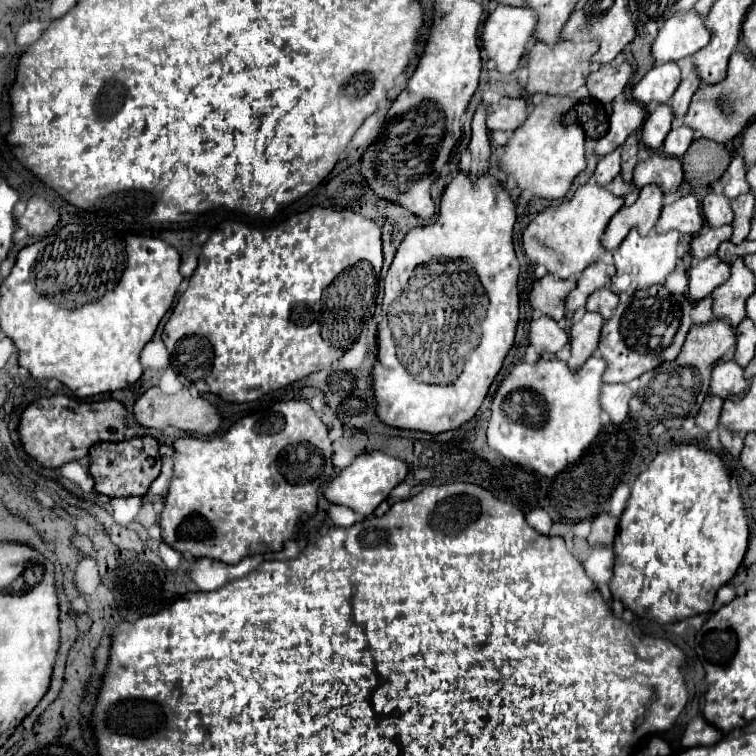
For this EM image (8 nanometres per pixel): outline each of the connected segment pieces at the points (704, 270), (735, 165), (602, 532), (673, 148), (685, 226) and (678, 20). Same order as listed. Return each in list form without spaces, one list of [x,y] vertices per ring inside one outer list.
[[[717,254],[695,262],[689,270],[689,298],[701,300],[709,296],[719,284],[723,284],[729,278],[729,272],[729,264]]]
[[[737,154],[737,156],[731,160],[727,172],[721,176],[725,196],[729,196],[729,198],[737,198],[739,194],[749,192],[749,182],[745,180],[745,172],[747,172],[745,160],[743,160],[741,154]]]
[[[601,512],[593,518],[593,530],[589,534],[589,544],[611,544],[617,534],[617,522],[619,518]]]
[[[677,124],[667,134],[667,138],[663,142],[663,152],[667,156],[681,158],[687,152],[687,148],[689,148],[691,142],[693,142],[693,130],[689,126],[685,126],[685,124]]]
[[[683,196],[677,202],[663,206],[663,212],[659,216],[655,230],[657,232],[679,230],[685,234],[695,234],[701,230],[701,226],[703,226],[703,214],[697,198]]]
[[[695,10],[677,12],[663,22],[653,42],[653,58],[657,64],[677,62],[707,46],[709,38],[711,32],[705,28],[703,18]]]

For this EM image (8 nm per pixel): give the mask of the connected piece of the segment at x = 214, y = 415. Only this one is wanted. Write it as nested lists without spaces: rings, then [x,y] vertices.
[[[157,386],[149,388],[137,402],[135,402],[135,418],[139,424],[147,426],[147,428],[167,428],[177,426],[179,430],[189,430],[189,432],[199,432],[199,434],[215,434],[219,432],[221,424],[223,424],[223,416],[219,414],[219,410],[201,394],[191,394],[187,388],[179,390],[177,394],[163,394]]]

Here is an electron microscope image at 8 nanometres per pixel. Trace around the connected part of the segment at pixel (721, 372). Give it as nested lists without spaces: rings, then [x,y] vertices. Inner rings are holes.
[[[735,360],[721,362],[717,364],[717,368],[713,368],[709,394],[721,396],[725,400],[741,396],[747,390],[749,390],[749,380],[743,376],[743,368]]]

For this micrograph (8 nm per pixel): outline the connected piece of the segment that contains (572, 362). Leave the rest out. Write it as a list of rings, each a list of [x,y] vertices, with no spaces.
[[[585,312],[583,320],[571,326],[571,358],[567,362],[571,370],[581,368],[581,364],[585,364],[585,360],[593,356],[599,346],[603,322],[603,316],[597,316],[595,312]]]

